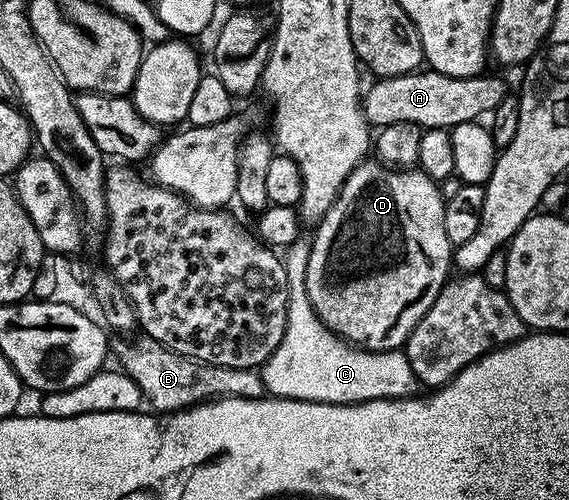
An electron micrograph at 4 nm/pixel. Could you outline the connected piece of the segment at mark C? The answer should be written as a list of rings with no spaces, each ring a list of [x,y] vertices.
[[[300,238],[282,257],[287,275],[287,321],[281,346],[261,365],[264,389],[281,400],[308,400],[322,404],[361,404],[374,400],[405,400],[417,388],[406,351],[369,352],[356,348],[331,332],[317,318],[305,290],[311,241]]]

